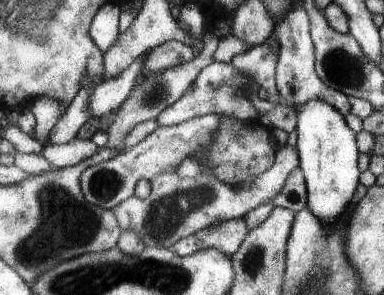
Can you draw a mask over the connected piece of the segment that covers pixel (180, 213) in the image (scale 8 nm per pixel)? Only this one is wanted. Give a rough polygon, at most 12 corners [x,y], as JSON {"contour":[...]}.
{"contour":[[296,145],[248,188],[207,174],[149,179],[112,207],[145,247],[175,242],[271,201],[299,165]]}

